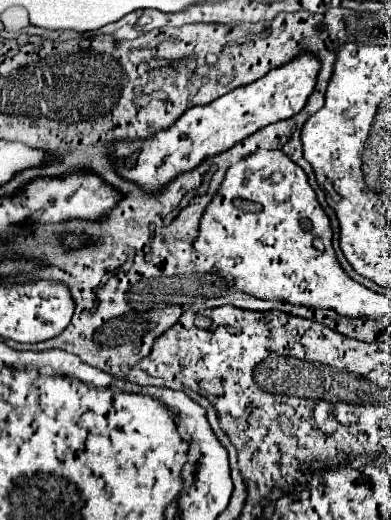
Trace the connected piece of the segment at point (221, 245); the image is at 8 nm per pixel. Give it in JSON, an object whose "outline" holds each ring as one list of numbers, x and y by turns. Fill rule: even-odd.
{"outline":[[256,150,228,168,224,182,220,184,218,192,214,194,212,202,206,206,200,218,198,236,192,242,192,246,204,256,212,258,216,262,214,266,220,272,220,276,232,282,234,288,244,294,266,298,266,300,284,300,290,304,304,304,304,306,314,306,314,308,334,308,338,314,350,316,350,318,370,316,368,288,354,282,338,264,334,248,332,248,330,218,318,204,316,192,310,188,304,170,296,162,292,162,282,150],[272,172,282,172,284,178,280,184,270,184],[234,198,258,202,262,204,262,210,242,212,234,206,232,202],[300,218,308,218,312,222,312,228,302,230]]}

